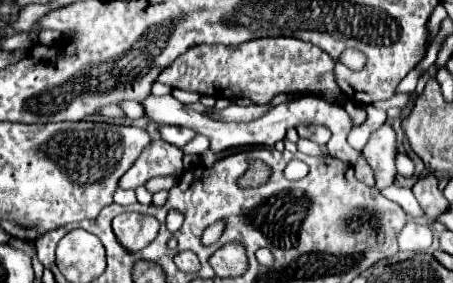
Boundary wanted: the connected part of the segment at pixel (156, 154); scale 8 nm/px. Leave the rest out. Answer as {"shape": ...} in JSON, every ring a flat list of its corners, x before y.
{"shape":[[153,141,141,157,133,163,133,167,119,179,121,189,137,189,145,185,149,179,159,175,177,175,183,171,181,163,183,151,175,145,169,145,165,141]]}

